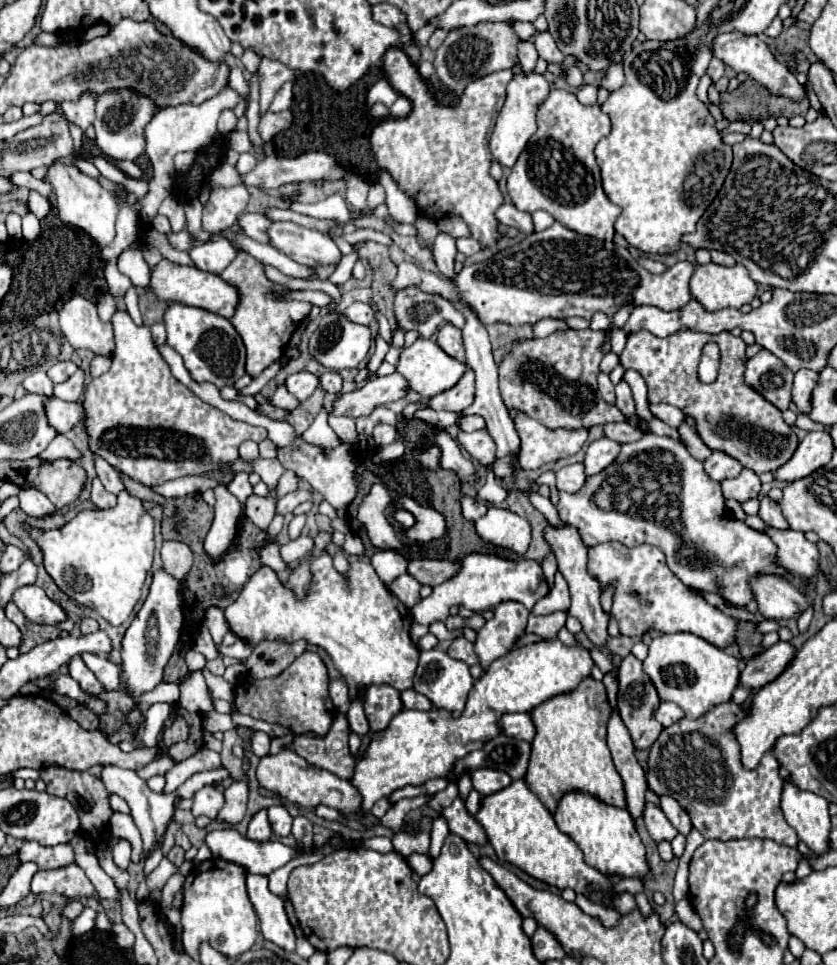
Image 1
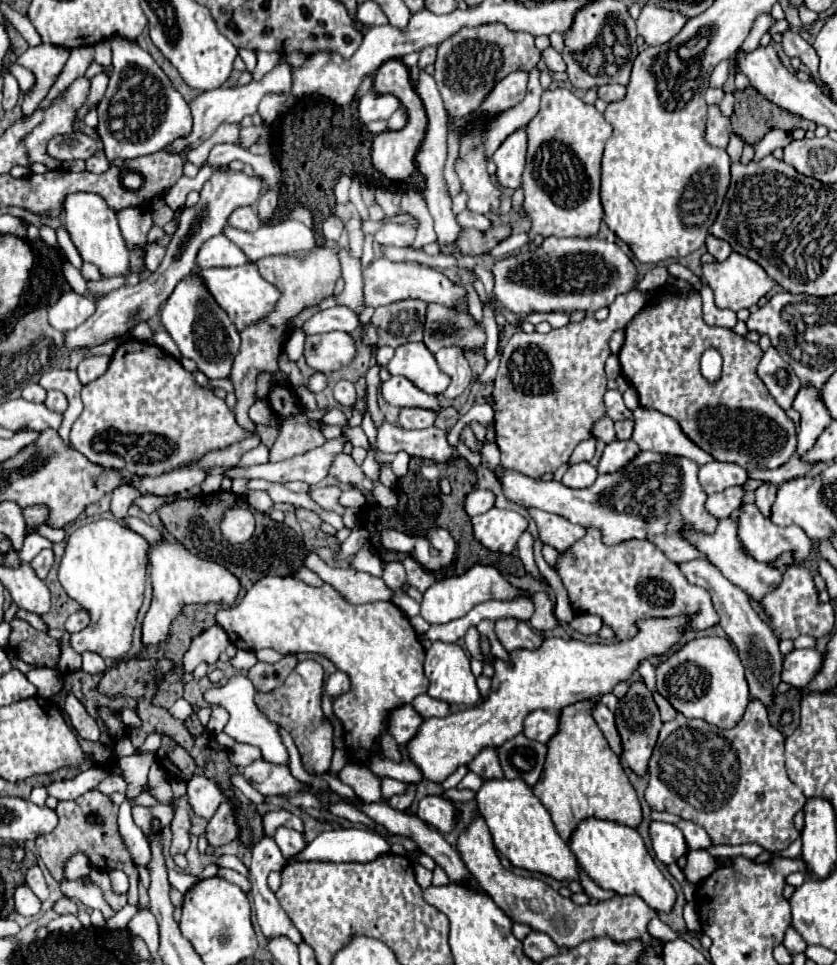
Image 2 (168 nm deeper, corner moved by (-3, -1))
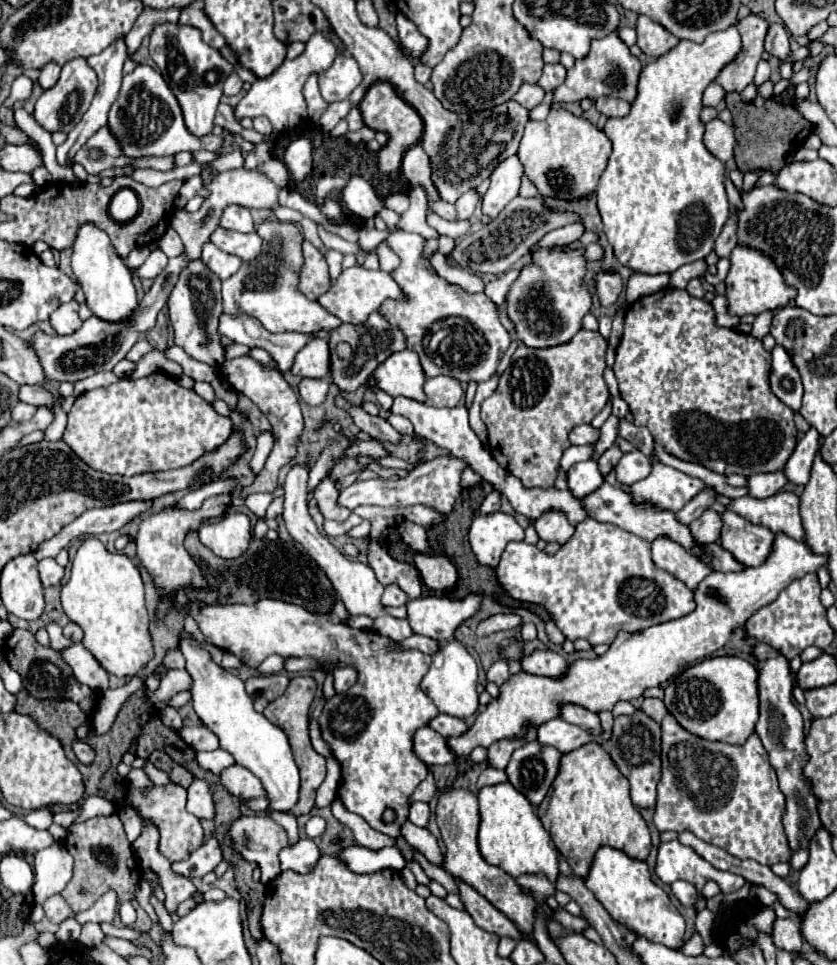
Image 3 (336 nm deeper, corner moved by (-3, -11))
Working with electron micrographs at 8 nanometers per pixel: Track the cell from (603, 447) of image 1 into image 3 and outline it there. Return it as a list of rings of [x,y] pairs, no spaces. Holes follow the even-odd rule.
[[[639,450],[623,454],[623,458],[615,466],[617,482],[623,484],[623,486],[629,486],[629,484],[633,484],[637,480],[643,480],[649,472],[651,472],[651,462]]]

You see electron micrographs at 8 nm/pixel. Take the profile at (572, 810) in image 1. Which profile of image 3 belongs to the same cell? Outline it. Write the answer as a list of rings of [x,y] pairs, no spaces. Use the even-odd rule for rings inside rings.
[[[599,846],[585,878],[585,886],[595,894],[595,898],[613,916],[613,920],[617,920],[625,928],[669,948],[679,948],[683,944],[685,920],[673,906],[667,892],[653,884],[649,868],[643,860],[629,858],[623,850],[611,846]]]

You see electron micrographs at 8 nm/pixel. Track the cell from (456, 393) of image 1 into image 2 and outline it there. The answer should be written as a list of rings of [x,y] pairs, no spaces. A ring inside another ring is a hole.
[[[401,408],[399,410],[399,424],[401,428],[429,428],[435,422],[435,412],[421,410],[421,408]]]

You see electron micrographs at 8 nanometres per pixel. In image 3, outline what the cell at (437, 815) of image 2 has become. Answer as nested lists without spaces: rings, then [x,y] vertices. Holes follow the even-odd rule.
[[[425,802],[411,804],[411,808],[409,808],[409,820],[411,820],[413,824],[427,828],[427,824],[429,824],[429,818],[431,818],[429,804],[425,804]]]

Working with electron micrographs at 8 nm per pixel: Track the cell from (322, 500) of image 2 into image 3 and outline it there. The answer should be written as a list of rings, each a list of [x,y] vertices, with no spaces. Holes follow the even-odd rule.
[[[439,456],[431,462],[425,462],[423,466],[415,468],[407,478],[397,478],[397,480],[365,480],[365,482],[355,482],[349,488],[345,488],[339,498],[337,498],[337,506],[349,508],[353,510],[359,504],[375,504],[375,506],[385,506],[385,508],[403,508],[403,506],[415,506],[415,504],[423,504],[429,506],[431,510],[449,514],[453,510],[455,498],[459,496],[461,484],[459,484],[459,476],[461,470],[467,464],[459,458],[453,456]]]

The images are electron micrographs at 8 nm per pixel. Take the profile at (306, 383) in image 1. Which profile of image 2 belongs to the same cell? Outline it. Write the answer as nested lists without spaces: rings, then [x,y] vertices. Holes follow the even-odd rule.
[[[315,372],[315,374],[309,378],[309,384],[307,384],[307,388],[309,388],[313,394],[321,392],[325,386],[327,386],[327,376],[325,376],[323,372]]]

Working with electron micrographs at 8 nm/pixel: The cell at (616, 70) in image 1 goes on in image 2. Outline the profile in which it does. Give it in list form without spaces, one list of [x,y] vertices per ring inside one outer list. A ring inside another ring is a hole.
[[[607,84],[607,86],[601,86],[597,92],[599,92],[601,100],[605,100],[605,102],[617,102],[617,100],[625,98],[627,88],[621,86],[621,84]]]

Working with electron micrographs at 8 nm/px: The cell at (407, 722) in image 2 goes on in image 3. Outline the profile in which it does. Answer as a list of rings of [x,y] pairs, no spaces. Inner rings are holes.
[[[423,726],[413,736],[413,752],[425,764],[451,764],[457,762],[455,754],[447,748],[445,738],[433,732],[429,726]]]

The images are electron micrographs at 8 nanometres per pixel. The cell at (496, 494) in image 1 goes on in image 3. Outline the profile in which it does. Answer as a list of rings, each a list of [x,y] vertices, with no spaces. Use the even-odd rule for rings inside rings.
[[[549,512],[549,516],[541,516],[541,520],[535,522],[535,530],[541,540],[559,544],[569,542],[575,534],[575,528],[565,520],[565,516],[561,516],[561,512]]]

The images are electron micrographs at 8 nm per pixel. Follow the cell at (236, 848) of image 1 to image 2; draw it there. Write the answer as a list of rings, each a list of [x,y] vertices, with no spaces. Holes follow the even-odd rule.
[[[345,828],[345,830],[329,830],[319,834],[303,852],[299,852],[297,860],[329,860],[329,862],[371,862],[373,858],[379,858],[381,854],[391,852],[389,842],[369,830],[359,828]]]

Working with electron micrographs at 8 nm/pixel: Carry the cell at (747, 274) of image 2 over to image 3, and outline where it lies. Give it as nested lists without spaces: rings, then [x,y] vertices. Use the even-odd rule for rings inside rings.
[[[737,246],[731,254],[731,268],[725,278],[725,296],[727,296],[727,310],[731,316],[745,316],[745,314],[761,314],[765,310],[777,310],[785,304],[789,304],[795,298],[793,288],[785,286],[781,280],[781,272],[777,272],[777,266],[767,256],[761,256],[761,252],[753,252],[751,248]]]

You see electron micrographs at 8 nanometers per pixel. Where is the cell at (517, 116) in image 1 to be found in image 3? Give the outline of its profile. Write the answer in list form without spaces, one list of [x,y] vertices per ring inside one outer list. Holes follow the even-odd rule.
[[[515,154],[503,160],[491,174],[491,186],[483,196],[483,212],[487,216],[497,216],[519,194],[523,176],[523,164]]]

